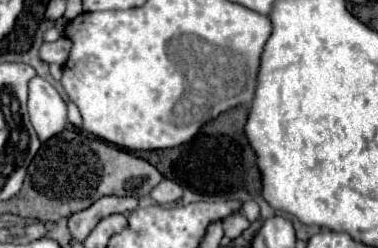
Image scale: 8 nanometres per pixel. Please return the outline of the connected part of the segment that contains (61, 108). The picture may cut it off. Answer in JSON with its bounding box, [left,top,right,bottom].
[29,76,67,142]

